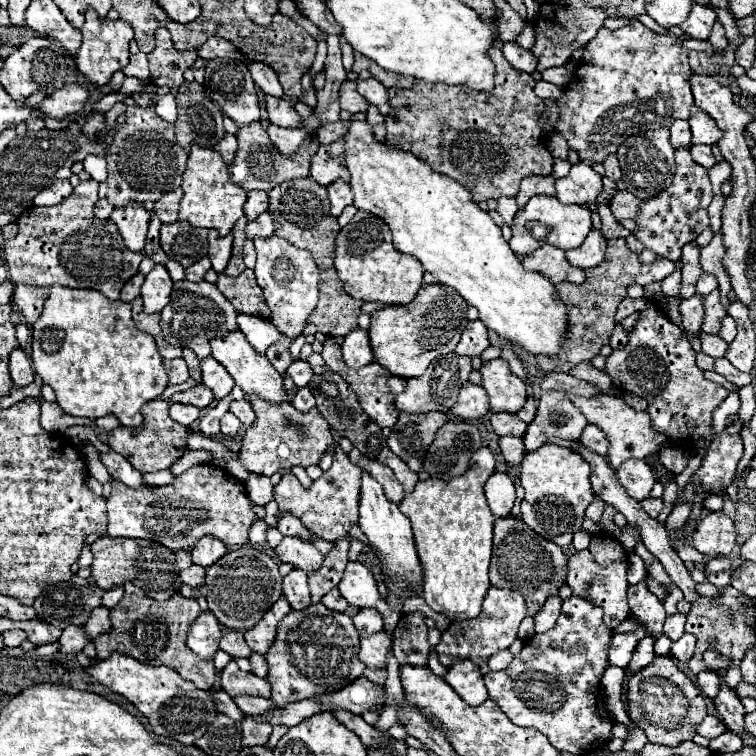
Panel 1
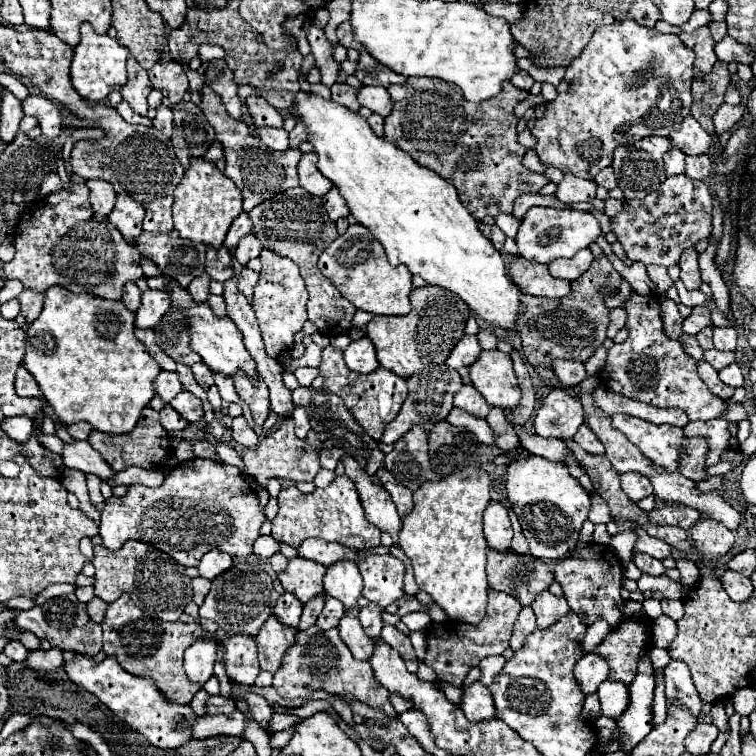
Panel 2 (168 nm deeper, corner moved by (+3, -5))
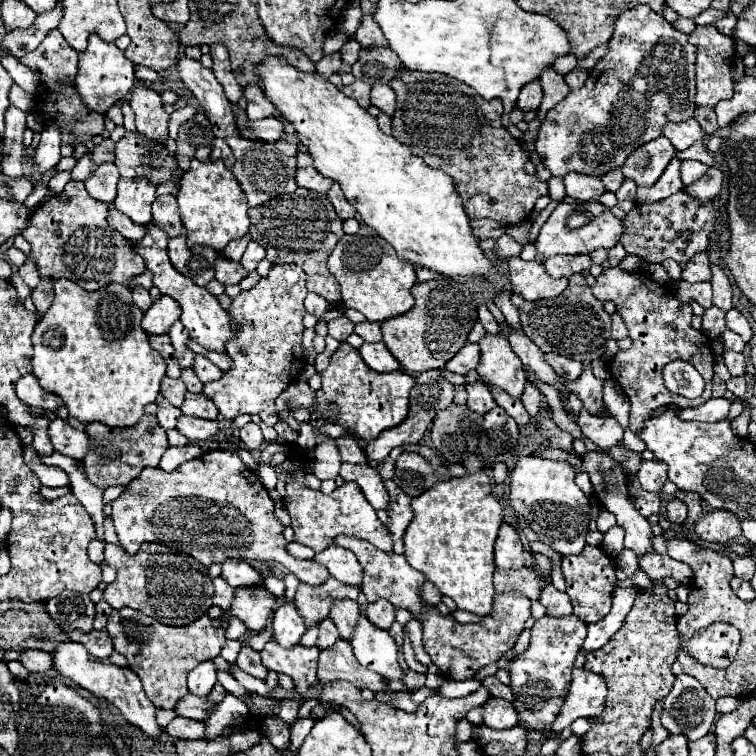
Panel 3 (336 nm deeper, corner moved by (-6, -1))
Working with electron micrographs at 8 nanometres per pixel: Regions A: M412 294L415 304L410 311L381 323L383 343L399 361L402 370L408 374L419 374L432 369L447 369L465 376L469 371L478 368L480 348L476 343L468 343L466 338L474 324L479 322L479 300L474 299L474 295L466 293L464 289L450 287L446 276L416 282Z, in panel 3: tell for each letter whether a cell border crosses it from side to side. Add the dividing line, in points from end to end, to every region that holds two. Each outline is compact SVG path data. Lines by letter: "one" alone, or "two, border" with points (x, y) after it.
A: two, border (466, 341), (444, 365), (445, 368)

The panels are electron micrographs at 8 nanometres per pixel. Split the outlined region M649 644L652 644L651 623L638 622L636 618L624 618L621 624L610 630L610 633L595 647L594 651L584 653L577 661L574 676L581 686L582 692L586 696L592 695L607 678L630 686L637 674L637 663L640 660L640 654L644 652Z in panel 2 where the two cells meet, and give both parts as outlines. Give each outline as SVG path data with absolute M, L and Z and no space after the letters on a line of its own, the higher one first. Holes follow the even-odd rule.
M624 618L623 622L617 625L616 628L612 628L610 633L595 647L594 653L598 653L598 656L603 657L609 663L609 679L614 679L630 686L637 674L637 663L640 660L640 654L644 652L644 649L649 644L652 644L651 623L638 622L636 618Z
M594 651L584 653L577 665L575 665L574 676L581 686L582 692L587 695L595 693L599 685L609 677L609 663Z

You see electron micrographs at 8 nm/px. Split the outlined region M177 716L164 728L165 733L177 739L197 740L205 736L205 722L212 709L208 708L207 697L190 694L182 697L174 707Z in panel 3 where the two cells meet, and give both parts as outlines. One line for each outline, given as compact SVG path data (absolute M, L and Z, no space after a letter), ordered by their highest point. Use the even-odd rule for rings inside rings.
M190 692L177 702L173 711L176 711L177 716L203 722L206 722L213 712L208 708L207 697L194 696Z
M176 716L164 728L165 733L177 739L197 740L205 736L205 722Z

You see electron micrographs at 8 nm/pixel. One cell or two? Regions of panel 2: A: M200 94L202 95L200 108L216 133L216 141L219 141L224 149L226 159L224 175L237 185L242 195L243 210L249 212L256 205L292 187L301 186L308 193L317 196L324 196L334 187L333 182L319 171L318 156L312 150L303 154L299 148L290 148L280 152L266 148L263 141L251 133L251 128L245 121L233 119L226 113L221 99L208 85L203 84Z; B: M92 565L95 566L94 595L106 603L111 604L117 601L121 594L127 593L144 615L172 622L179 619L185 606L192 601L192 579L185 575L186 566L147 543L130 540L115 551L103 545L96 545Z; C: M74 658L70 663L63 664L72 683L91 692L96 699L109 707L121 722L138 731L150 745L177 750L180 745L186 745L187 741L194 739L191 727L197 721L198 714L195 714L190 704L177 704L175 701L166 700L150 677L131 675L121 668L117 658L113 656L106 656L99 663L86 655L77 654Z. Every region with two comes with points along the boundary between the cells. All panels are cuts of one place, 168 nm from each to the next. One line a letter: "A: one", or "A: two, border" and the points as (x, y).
A: two, border (304, 154), (300, 157), (296, 166), (299, 185)
B: one
C: one

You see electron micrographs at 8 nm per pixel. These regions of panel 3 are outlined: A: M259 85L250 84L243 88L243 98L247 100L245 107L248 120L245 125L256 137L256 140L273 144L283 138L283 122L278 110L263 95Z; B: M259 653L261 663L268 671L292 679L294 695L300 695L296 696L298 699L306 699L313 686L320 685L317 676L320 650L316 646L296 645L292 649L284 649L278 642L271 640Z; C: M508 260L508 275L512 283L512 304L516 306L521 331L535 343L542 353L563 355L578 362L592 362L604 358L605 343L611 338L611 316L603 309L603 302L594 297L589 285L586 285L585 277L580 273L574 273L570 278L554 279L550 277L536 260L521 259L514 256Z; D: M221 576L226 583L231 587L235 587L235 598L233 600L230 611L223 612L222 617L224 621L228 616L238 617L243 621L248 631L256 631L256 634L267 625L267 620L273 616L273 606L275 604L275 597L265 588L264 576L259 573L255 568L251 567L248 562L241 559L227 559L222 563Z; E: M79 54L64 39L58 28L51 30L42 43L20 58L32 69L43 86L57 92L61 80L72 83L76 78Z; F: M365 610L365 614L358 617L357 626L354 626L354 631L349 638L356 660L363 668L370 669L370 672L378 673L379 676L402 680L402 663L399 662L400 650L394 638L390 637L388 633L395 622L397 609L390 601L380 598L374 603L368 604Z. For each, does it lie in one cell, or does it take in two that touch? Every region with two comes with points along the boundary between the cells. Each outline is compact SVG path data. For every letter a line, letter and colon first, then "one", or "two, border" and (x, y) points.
A: two, border (278, 116), (272, 115), (248, 120)
B: one
C: two, border (568, 279), (567, 285), (562, 292), (550, 298), (526, 300), (517, 293), (513, 294)
D: two, border (235, 588), (248, 586), (264, 588)
E: one
F: two, border (365, 614), (376, 626), (387, 631)

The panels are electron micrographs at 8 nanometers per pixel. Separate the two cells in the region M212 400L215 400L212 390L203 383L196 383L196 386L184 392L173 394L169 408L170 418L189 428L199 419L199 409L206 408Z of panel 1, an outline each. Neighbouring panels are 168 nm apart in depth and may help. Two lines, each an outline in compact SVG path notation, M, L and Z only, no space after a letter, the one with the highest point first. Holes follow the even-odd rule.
M196 383L190 389L184 390L184 392L178 392L173 394L171 403L189 404L190 407L203 409L208 406L214 399L214 395L210 388L203 383Z
M171 403L169 414L174 422L186 428L192 426L199 419L199 409L190 407L189 404Z

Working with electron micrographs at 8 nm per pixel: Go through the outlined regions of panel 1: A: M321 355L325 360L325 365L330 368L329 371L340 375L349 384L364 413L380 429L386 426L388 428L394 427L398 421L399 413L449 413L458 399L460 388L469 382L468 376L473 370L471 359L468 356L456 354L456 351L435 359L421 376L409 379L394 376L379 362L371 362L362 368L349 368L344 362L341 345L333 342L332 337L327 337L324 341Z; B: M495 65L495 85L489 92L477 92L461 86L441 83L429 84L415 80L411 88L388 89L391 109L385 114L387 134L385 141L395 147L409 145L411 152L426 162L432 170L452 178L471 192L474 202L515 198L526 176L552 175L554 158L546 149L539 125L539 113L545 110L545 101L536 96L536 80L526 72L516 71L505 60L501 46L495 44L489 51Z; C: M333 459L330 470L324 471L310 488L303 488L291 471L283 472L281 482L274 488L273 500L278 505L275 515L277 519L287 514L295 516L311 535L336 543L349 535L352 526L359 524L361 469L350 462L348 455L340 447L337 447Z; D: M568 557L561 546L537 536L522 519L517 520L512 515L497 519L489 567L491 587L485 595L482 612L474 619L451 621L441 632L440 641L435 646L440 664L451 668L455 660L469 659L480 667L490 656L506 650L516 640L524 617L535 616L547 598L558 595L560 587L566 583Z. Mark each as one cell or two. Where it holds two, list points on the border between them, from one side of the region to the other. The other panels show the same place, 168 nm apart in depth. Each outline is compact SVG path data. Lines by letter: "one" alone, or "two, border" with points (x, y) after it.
A: two, border (407, 379), (405, 387), (395, 398), (394, 405), (398, 413)
B: one
C: one
D: two, border (491, 587), (514, 589), (517, 591), (524, 600), (527, 614)

